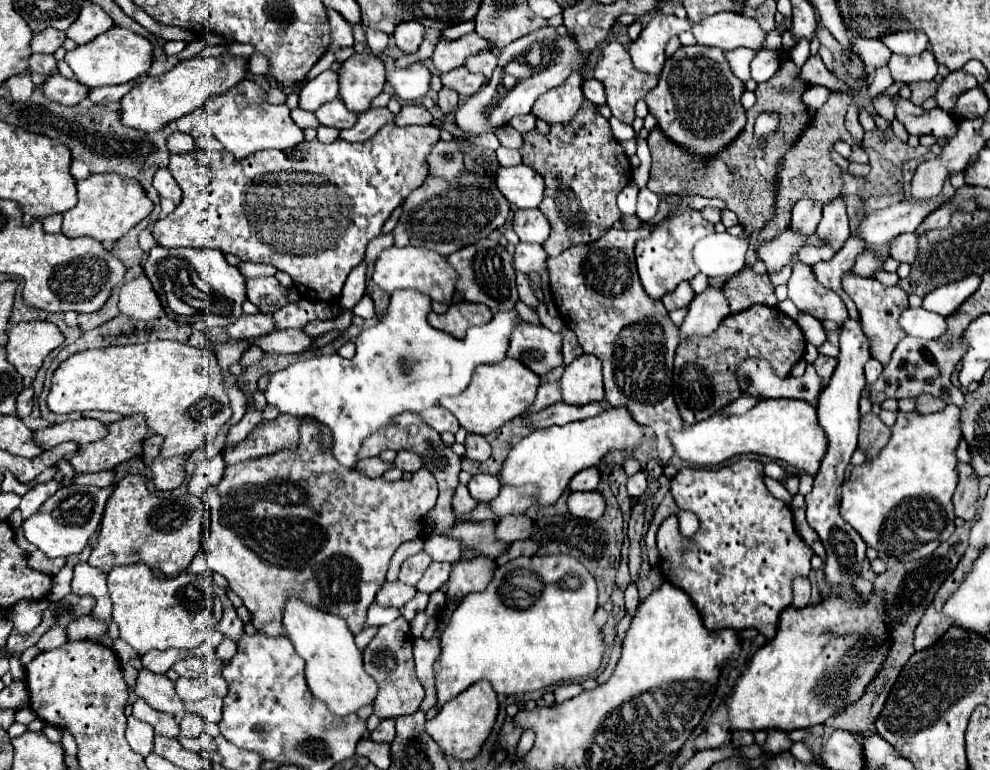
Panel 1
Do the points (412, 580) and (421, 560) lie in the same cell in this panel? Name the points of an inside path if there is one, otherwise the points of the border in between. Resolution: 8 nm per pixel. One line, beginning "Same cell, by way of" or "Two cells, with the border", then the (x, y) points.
Same cell, by way of (413, 570)

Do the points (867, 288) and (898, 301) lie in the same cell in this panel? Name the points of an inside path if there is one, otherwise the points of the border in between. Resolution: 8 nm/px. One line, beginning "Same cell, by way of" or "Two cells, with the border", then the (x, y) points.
Same cell, by way of (879, 306), (896, 296)

